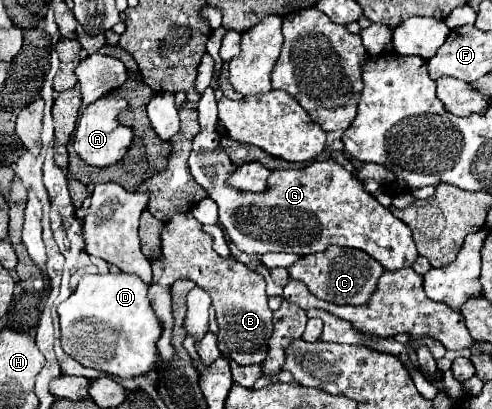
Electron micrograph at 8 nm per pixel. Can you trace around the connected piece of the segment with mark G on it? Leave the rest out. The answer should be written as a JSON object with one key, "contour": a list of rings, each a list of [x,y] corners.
{"contour":[[[207,88],[197,102],[201,132],[193,140],[189,156],[189,170],[199,186],[209,190],[209,196],[219,206],[219,224],[229,240],[245,254],[293,252],[299,256],[321,252],[331,244],[359,248],[371,254],[385,270],[401,270],[413,266],[417,250],[411,230],[383,208],[339,162],[315,162],[301,170],[277,170],[269,176],[269,190],[265,194],[239,194],[225,186],[227,174],[233,172],[229,156],[219,146],[217,130],[217,102],[215,90]]]}

